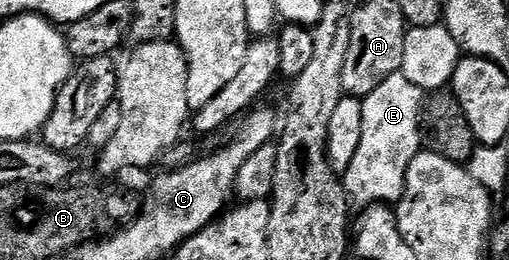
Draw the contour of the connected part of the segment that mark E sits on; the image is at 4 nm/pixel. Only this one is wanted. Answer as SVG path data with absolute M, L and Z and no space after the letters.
M401 73L388 77L375 89L371 95L363 100L363 111L366 114L363 127L360 149L356 151L356 157L352 157L350 167L344 172L344 183L351 196L358 195L362 205L370 205L375 202L377 195L383 195L386 199L401 200L406 193L406 178L408 167L418 152L424 147L424 93L408 77Z

